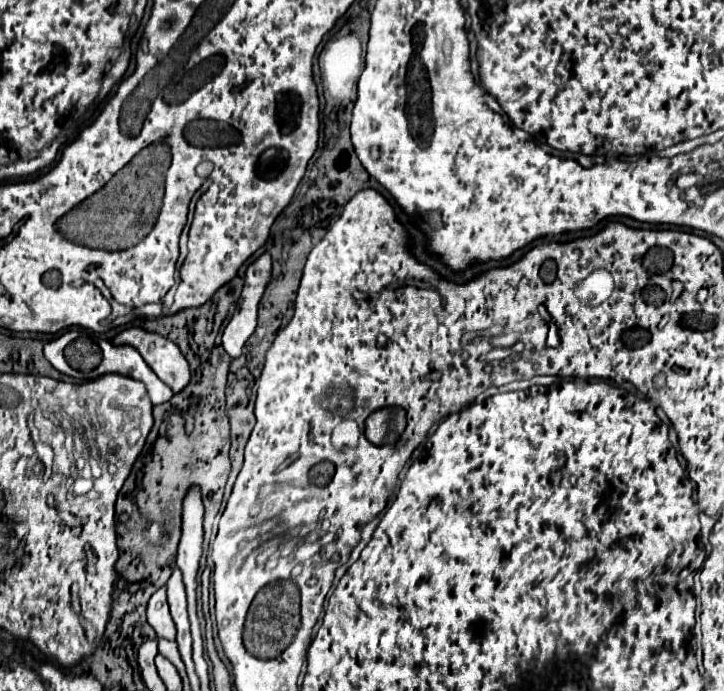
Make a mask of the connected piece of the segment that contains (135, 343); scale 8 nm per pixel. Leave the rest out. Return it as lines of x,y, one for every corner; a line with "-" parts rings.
130,327
116,335
112,343
134,347
150,365
150,369
158,375
158,379
164,381
174,393
180,393
188,385
190,367
174,341
156,333
142,331
138,327

